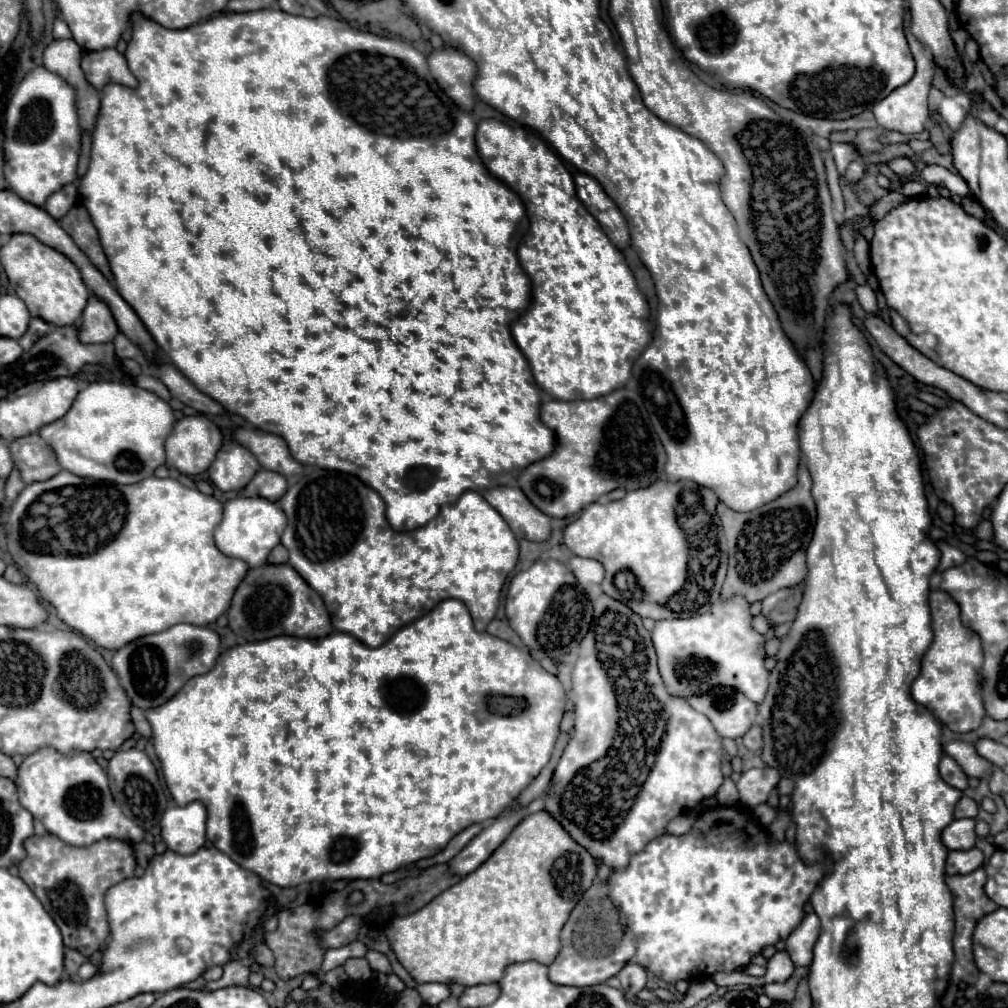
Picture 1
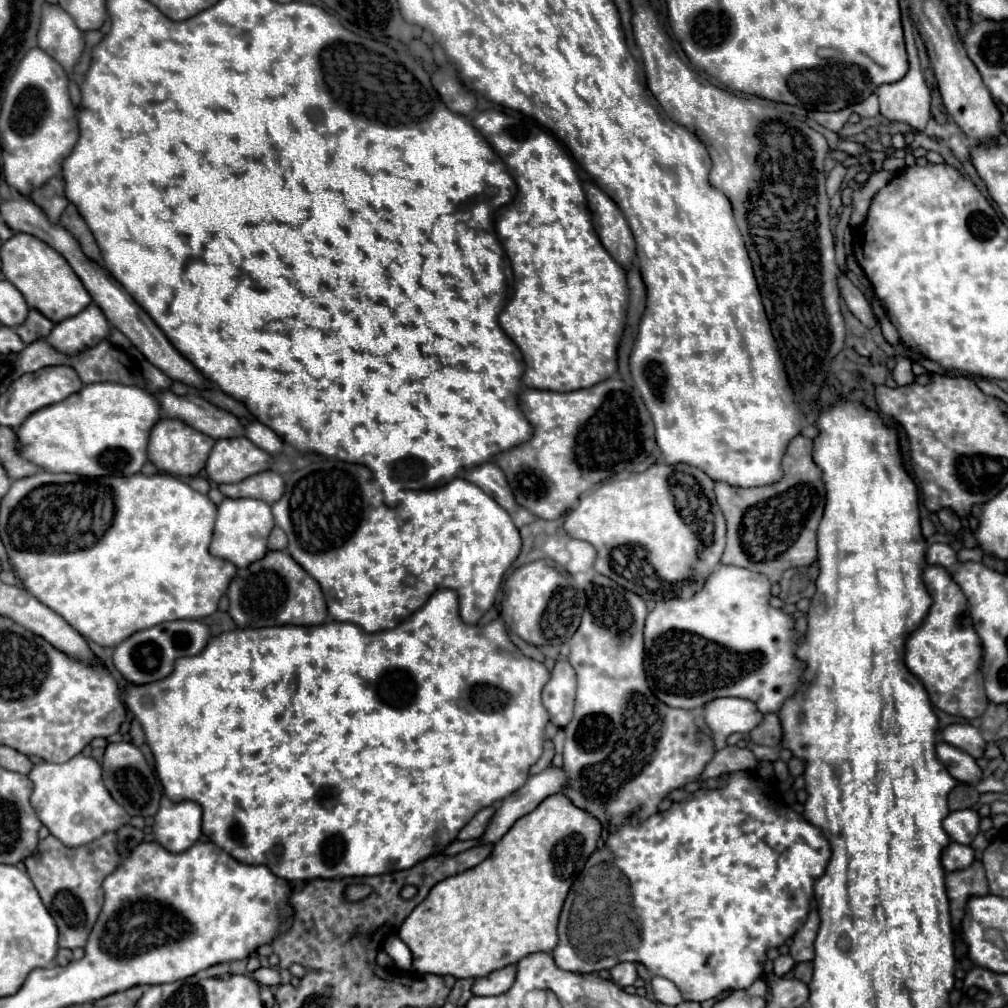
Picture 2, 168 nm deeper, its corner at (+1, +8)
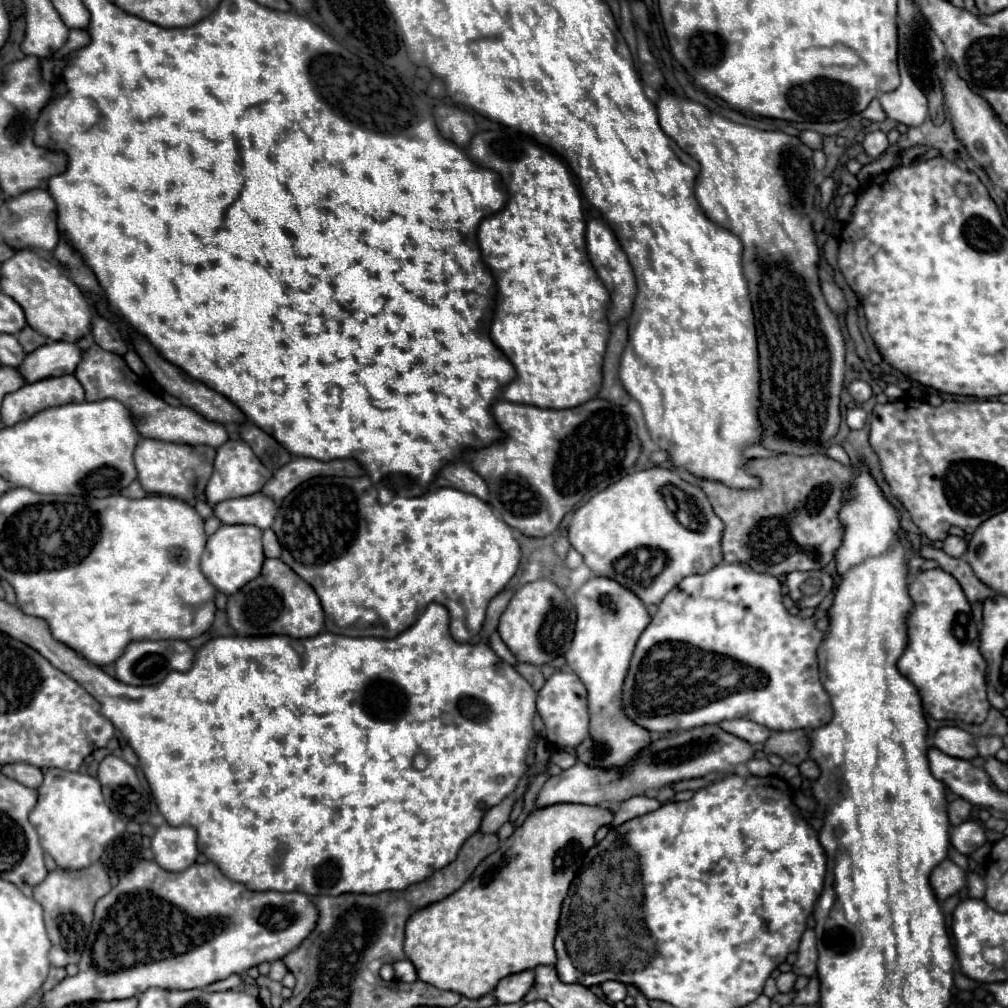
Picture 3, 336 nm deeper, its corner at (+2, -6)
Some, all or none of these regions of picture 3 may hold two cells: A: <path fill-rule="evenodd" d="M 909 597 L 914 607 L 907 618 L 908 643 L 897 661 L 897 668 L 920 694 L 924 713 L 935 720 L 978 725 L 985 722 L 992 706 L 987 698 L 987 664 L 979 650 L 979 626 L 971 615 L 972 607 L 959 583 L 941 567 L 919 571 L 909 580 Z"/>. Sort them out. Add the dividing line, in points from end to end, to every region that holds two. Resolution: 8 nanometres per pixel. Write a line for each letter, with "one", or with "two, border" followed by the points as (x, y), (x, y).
A: one

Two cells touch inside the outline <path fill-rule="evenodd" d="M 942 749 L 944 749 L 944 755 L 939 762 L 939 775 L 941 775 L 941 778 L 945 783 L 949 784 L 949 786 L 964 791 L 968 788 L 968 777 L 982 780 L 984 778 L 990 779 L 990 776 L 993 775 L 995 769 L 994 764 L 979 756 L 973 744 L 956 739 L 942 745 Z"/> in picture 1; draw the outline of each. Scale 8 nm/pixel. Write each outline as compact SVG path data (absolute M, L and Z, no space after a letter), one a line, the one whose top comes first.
M956 739L942 745L942 749L944 749L944 754L949 755L961 766L967 777L982 780L990 779L990 776L993 775L994 764L979 756L973 744Z
M944 754L939 762L939 775L945 781L945 783L949 784L949 786L953 788L957 788L957 790L966 790L968 788L968 777L961 769L961 766L953 760L949 755Z

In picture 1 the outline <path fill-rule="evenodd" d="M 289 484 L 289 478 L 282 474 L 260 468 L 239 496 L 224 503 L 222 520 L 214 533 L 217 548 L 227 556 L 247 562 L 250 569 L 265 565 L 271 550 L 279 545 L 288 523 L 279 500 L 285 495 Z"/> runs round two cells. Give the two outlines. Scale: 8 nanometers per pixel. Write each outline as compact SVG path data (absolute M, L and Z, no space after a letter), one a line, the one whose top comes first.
M260 468L240 494L248 495L248 497L262 496L262 498L272 499L273 502L279 503L282 495L285 495L285 491L288 490L289 484L289 478L282 474Z
M239 494L224 503L221 523L215 528L215 544L223 554L239 558L253 569L267 563L271 550L279 545L287 523L287 515L279 503L262 496Z

